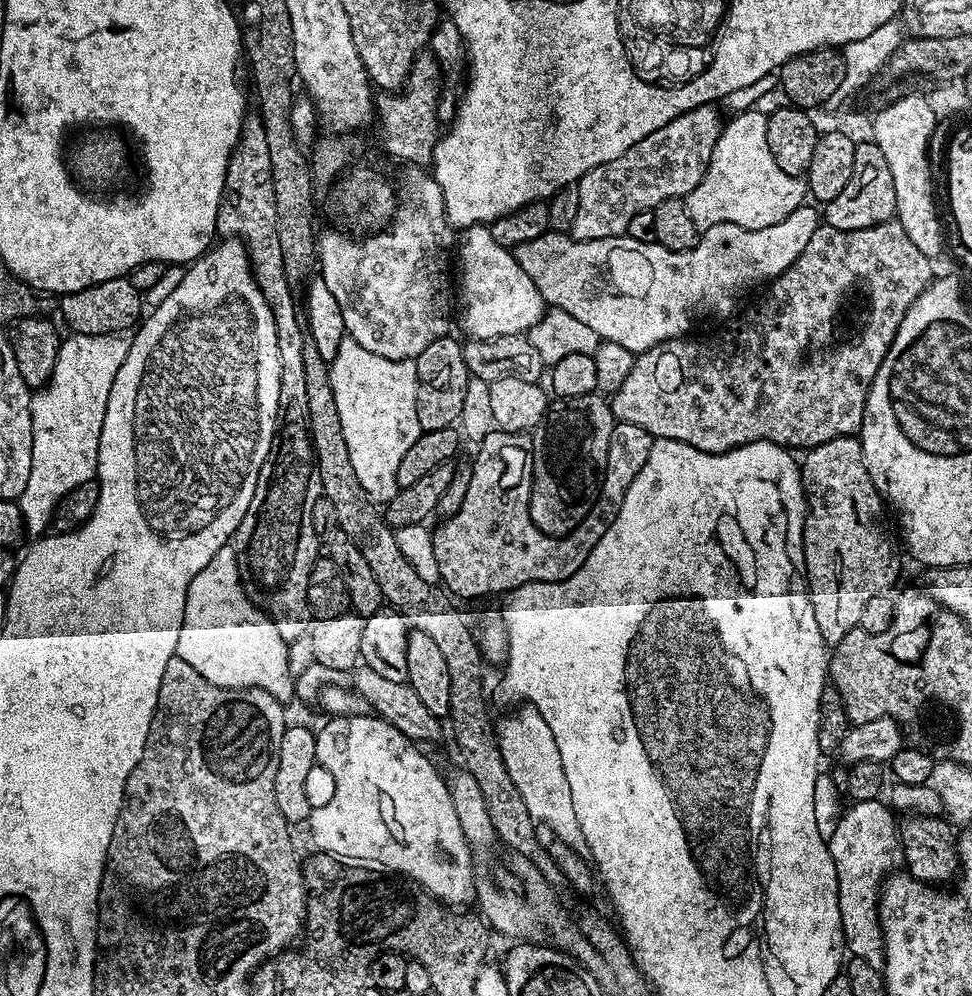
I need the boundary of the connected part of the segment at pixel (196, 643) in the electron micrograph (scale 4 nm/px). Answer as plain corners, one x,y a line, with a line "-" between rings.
225,546
198,570
198,574
190,582
186,594
186,610
182,630
178,634
176,655
180,656
206,682
214,682
214,686
223,688
257,688
266,690
271,696
281,702
288,702
292,696
292,664
288,661
289,641
278,634
278,626
268,617
268,613
257,608
244,592
240,578
240,567
236,557
235,547

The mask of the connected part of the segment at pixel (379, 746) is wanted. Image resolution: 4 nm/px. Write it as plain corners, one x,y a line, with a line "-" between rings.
334,716
325,721
316,732
316,763
332,775
336,789
325,804
313,807
306,821
307,827
312,827
315,847
348,862
379,866
416,880
445,906
464,906
460,904
471,901
474,853
462,834
462,826
458,826
458,814
454,814
454,802
442,772
440,776
439,770
416,749
419,747
380,716

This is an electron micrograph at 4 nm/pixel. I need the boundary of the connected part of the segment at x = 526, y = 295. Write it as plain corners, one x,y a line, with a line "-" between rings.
475,224
463,229
458,244
458,280
464,283
464,309
459,309
458,324
464,327
465,337
473,340
489,340
506,334
524,334
544,317
546,305
538,286
534,286
530,274
518,266
515,255
509,249
494,242
491,227

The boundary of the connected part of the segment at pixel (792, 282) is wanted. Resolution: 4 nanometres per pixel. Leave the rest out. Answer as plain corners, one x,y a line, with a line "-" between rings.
893,218
885,224
879,224
866,230
838,230
822,226
810,238
810,243
802,254
798,254
796,261
771,281
772,296
764,300
764,305
745,322
740,328
740,344
732,336
712,336
708,341
692,340
693,338
677,338
667,340
665,344
654,346
650,350
636,356
630,374
626,374
626,382
618,391
611,393
610,403
612,414
621,424
642,426
642,430
649,432
658,440
677,440
686,442
703,452
728,452
731,448
741,448
743,444
753,444
759,440
768,440
772,444
782,444
789,450
807,450
817,448
822,442
830,442
839,436
856,436
864,421
866,398
872,385
872,379
878,374
878,366
886,358
890,346
894,342
894,334
898,334
898,326
925,288
932,283
934,271
933,261
910,238
906,238
906,230
902,230
900,221

